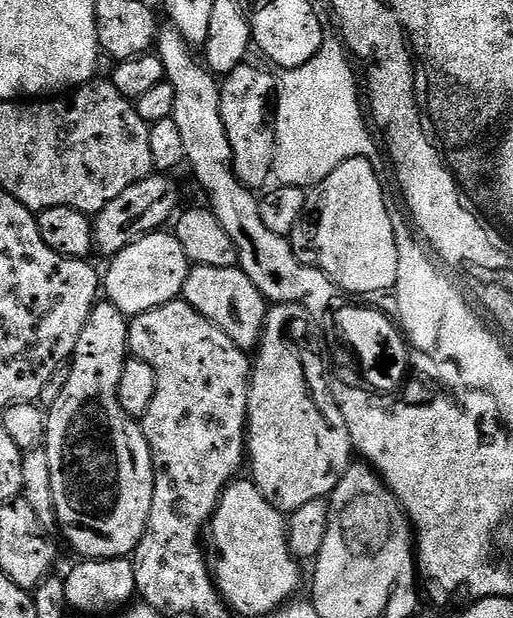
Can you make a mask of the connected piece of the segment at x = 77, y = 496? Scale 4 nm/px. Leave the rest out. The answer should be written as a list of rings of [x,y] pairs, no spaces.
[[[107,299],[92,308],[82,335],[78,335],[62,391],[46,413],[42,447],[50,459],[50,491],[54,493],[56,523],[59,532],[64,532],[65,539],[84,559],[131,558],[148,526],[154,499],[156,472],[146,435],[141,422],[126,415],[122,403],[118,403],[118,379],[122,379],[122,367],[130,360],[128,322],[129,318]]]

